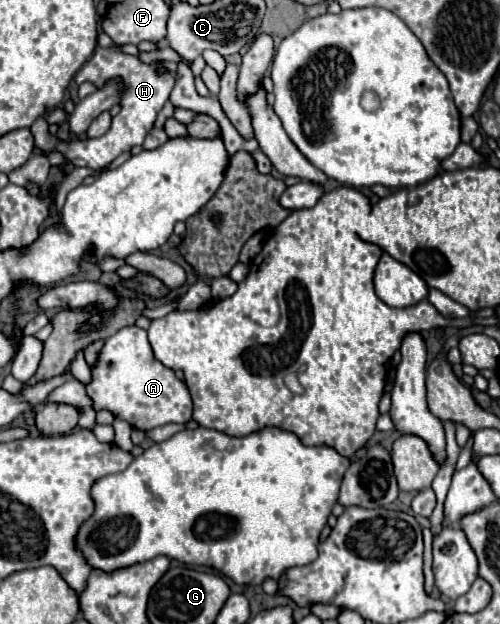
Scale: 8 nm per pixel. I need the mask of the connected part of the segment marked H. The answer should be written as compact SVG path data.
M118 46L112 48L96 48L92 58L80 68L76 74L76 82L92 82L96 88L102 88L108 80L122 80L122 92L120 92L120 112L112 118L110 130L100 138L76 138L72 142L58 142L58 150L66 158L74 162L74 166L86 166L92 170L100 170L108 166L116 156L122 152L128 152L132 146L138 146L144 142L146 134L152 130L158 112L168 102L172 86L176 84L176 78L172 74L160 74L154 64L146 64L136 56L124 54L118 50Z

